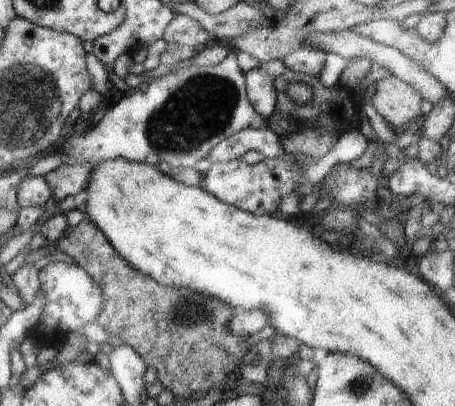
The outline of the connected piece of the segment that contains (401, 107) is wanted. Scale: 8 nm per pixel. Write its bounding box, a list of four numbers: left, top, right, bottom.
[370,74,421,125]

